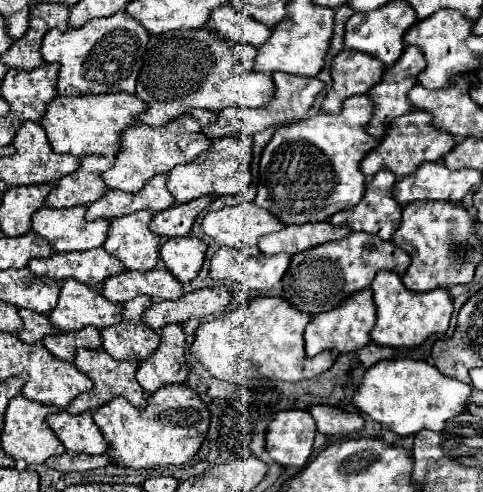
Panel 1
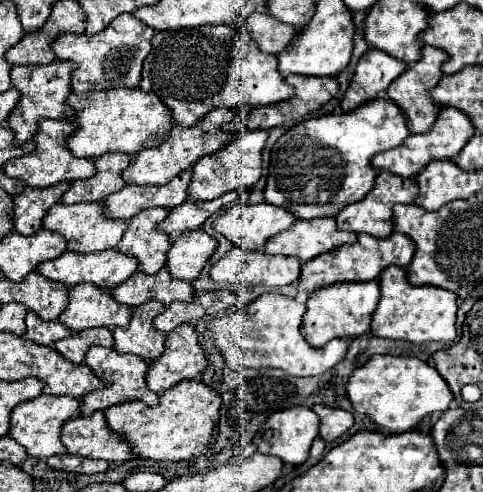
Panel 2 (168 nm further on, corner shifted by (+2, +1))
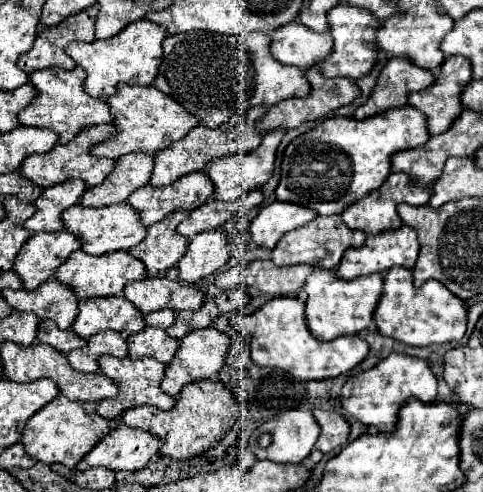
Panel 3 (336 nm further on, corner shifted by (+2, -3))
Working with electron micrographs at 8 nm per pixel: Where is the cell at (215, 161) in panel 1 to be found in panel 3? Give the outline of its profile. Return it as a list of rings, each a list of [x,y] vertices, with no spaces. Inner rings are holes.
[[[274,129],[268,131],[262,139],[262,145],[252,151],[252,153],[242,153],[242,155],[228,155],[224,159],[212,161],[204,171],[214,183],[214,199],[218,201],[236,201],[240,195],[260,189],[274,173],[274,161],[276,161],[276,149],[280,145],[280,139],[284,135],[284,129]]]

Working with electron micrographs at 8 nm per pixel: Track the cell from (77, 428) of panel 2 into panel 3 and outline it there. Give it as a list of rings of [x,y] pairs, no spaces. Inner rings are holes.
[[[120,421],[78,465],[78,471],[86,471],[92,465],[102,465],[112,471],[140,471],[148,467],[152,459],[160,455],[162,439],[152,433],[132,429]]]

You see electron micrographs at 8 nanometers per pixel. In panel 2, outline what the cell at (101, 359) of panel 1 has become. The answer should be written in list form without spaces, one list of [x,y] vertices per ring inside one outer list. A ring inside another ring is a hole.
[[[90,347],[88,353],[86,353],[84,363],[104,383],[104,389],[88,393],[88,395],[82,397],[80,413],[84,417],[92,415],[94,411],[104,411],[104,409],[112,407],[112,405],[120,405],[120,403],[126,403],[126,401],[144,401],[148,407],[158,405],[158,395],[152,393],[146,387],[144,377],[146,377],[146,371],[148,371],[148,363],[142,357],[138,357],[138,355],[120,355],[114,349],[104,349],[104,347]]]

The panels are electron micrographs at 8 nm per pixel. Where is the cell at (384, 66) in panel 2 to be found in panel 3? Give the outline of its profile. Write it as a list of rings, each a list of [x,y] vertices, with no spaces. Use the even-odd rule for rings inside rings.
[[[408,57],[390,59],[380,77],[372,97],[356,109],[356,119],[366,119],[380,115],[394,107],[408,105],[408,95],[414,91],[422,91],[434,83],[434,73],[414,65]]]

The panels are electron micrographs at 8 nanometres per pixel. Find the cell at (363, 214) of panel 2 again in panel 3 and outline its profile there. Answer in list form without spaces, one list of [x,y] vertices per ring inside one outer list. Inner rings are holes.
[[[378,191],[358,199],[358,203],[352,203],[344,213],[342,219],[348,227],[360,229],[366,235],[378,235],[386,229],[398,229],[402,225],[396,203],[382,197]]]

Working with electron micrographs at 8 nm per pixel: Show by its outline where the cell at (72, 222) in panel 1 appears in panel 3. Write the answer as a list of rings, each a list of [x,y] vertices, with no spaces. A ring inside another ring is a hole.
[[[116,203],[106,207],[84,207],[84,205],[72,205],[62,215],[66,229],[82,241],[82,251],[88,255],[106,255],[112,251],[128,251],[136,247],[146,237],[146,227],[140,221],[140,215],[134,211],[134,207],[128,207],[128,203]]]

